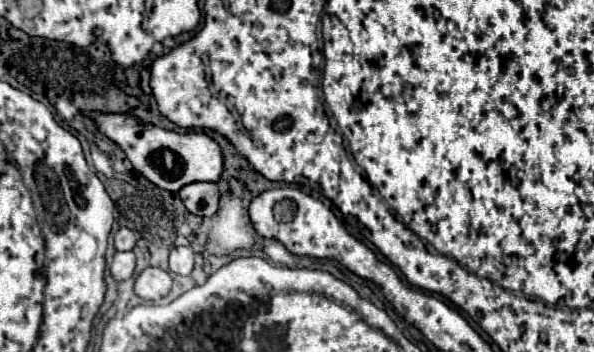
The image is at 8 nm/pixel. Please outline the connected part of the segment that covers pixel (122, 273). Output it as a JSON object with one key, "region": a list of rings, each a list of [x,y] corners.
{"region":[[[115,252],[111,274],[115,280],[129,280],[135,270],[135,254],[133,252]]]}

